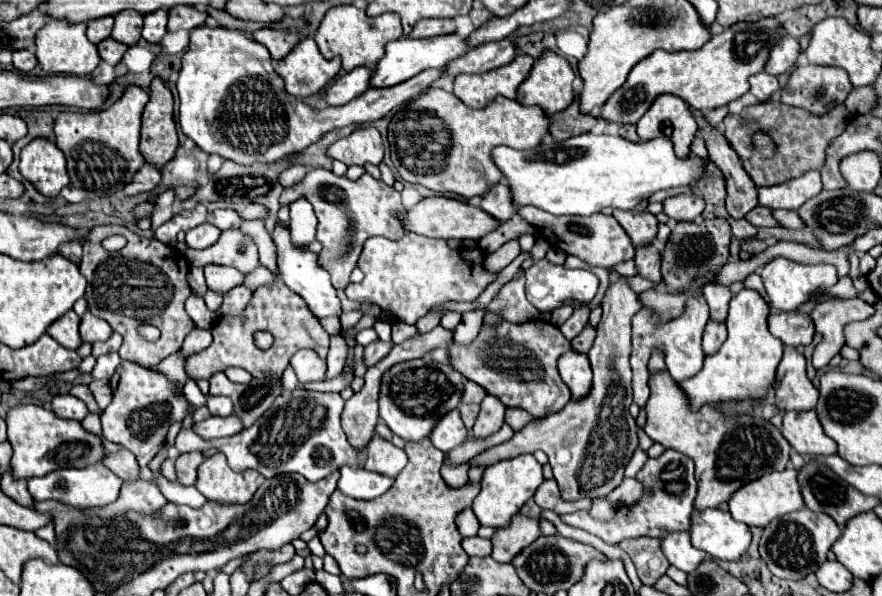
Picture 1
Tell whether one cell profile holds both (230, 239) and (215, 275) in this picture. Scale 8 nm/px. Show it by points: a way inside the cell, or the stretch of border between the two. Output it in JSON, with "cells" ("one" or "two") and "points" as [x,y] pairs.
{"cells":"two","points":[[204,269],[208,265],[216,264],[219,266],[228,266],[236,268],[237,270],[244,272],[245,275]]}

